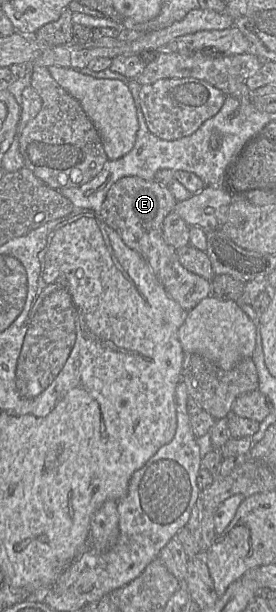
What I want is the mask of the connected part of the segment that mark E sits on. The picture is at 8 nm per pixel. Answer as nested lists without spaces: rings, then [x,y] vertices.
[[[124,177],[108,190],[99,216],[113,229],[130,249],[136,251],[149,265],[167,294],[183,310],[190,311],[202,299],[211,296],[211,282],[185,269],[179,262],[177,250],[163,238],[165,217],[174,211],[177,200],[168,188],[139,177]]]

